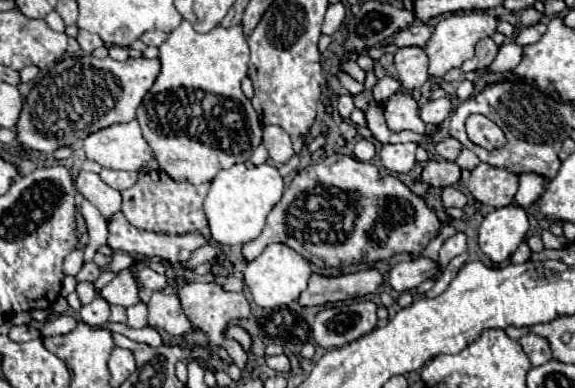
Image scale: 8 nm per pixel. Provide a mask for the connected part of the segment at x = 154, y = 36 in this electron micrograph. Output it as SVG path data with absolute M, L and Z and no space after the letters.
M147 31L145 35L141 35L141 41L145 45L155 45L155 47L159 47L165 39L167 39L167 33L163 31Z

